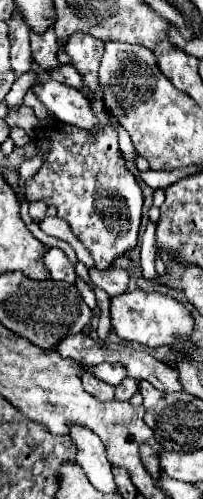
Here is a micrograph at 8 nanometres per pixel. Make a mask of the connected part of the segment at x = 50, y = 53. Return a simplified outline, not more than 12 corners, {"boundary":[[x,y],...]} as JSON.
{"boundary":[[53,28],[43,36],[31,32],[33,60],[41,70],[61,66]]}

